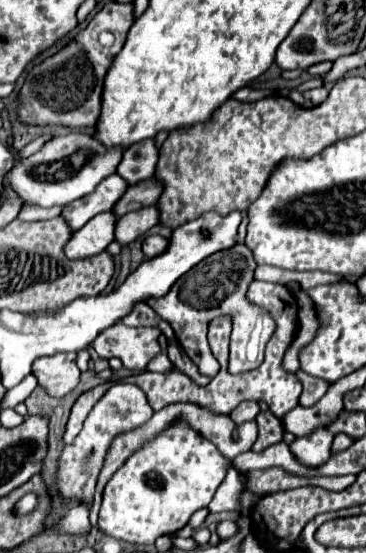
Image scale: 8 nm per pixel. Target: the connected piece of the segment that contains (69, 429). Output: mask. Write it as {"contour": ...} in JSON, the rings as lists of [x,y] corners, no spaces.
{"contour":[[[103,383],[99,387],[93,387],[91,391],[85,391],[83,395],[79,395],[79,399],[75,401],[73,409],[71,409],[71,415],[69,415],[69,421],[67,421],[67,427],[65,427],[65,435],[63,435],[63,443],[69,445],[77,433],[81,431],[81,425],[85,421],[85,417],[89,415],[89,411],[93,409],[93,405],[101,399],[101,395],[111,387],[111,383]]]}

